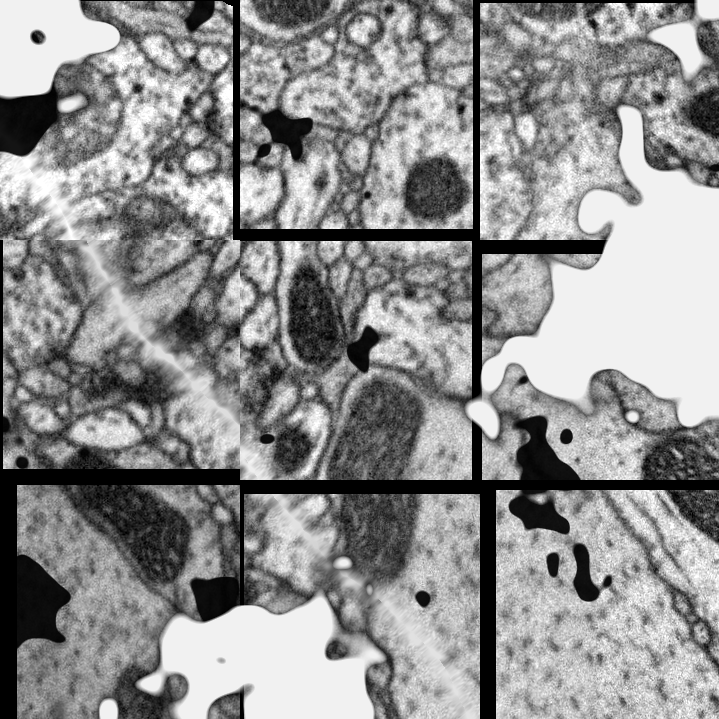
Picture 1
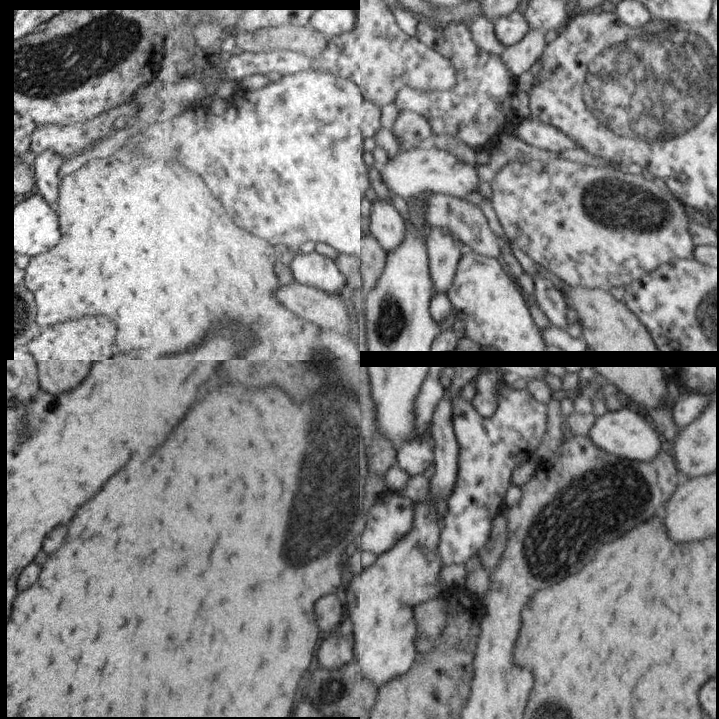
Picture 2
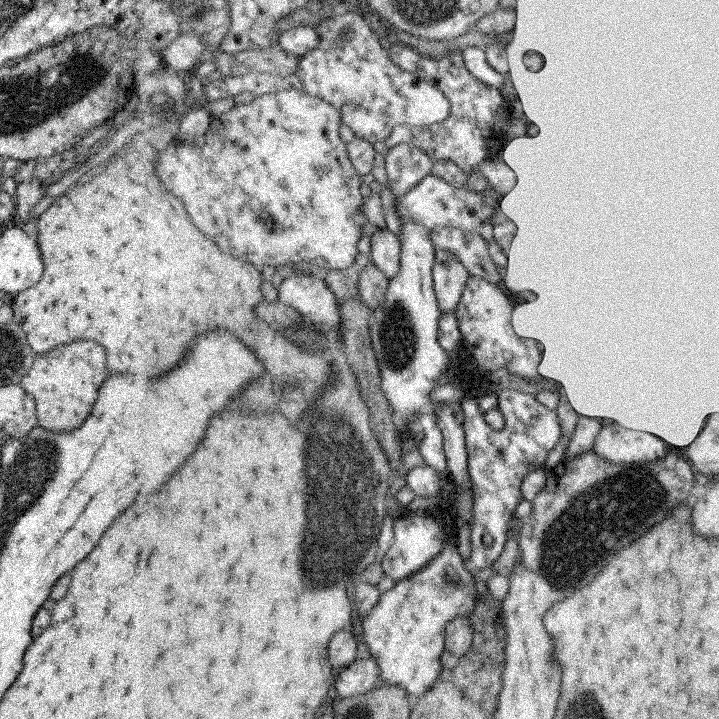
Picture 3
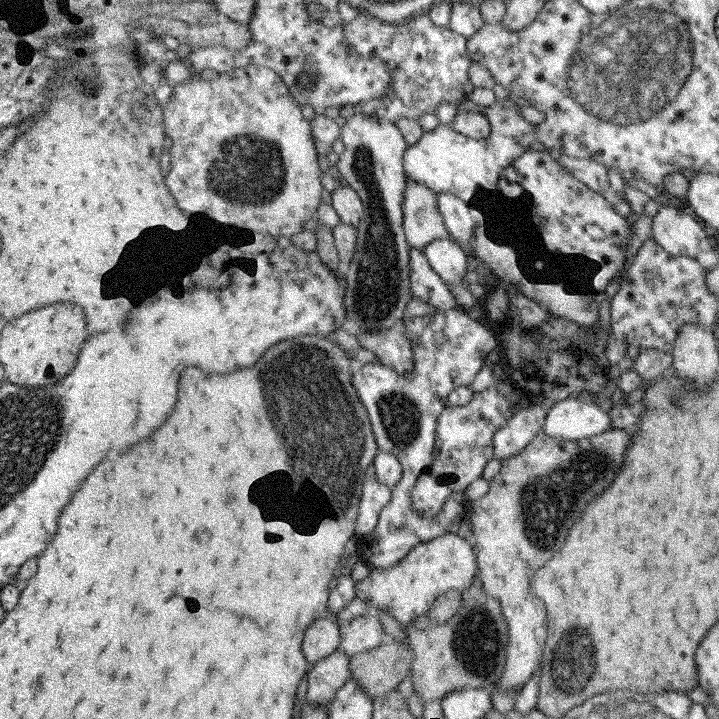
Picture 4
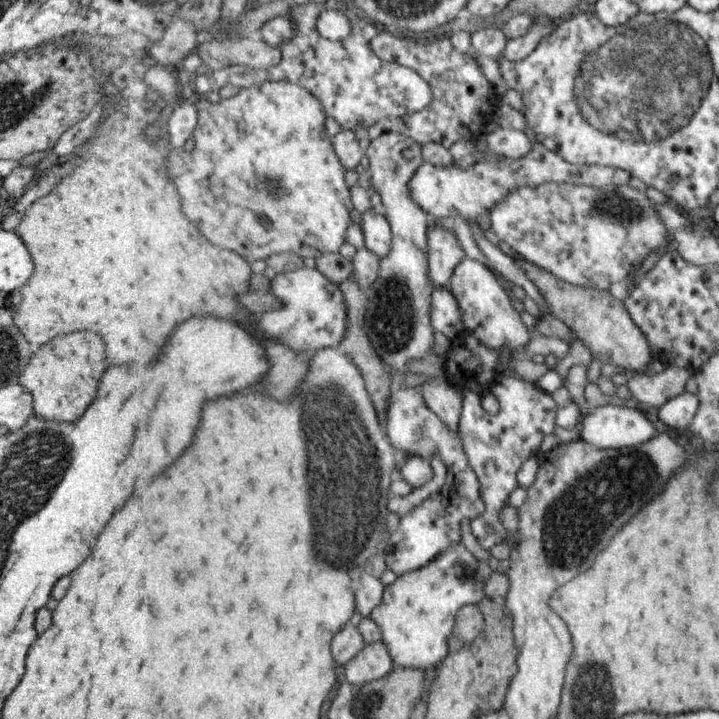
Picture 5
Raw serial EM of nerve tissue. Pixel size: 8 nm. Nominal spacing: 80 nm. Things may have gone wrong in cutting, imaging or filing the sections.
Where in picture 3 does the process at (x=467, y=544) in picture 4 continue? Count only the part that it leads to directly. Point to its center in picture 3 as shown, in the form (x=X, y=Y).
(x=407, y=632)

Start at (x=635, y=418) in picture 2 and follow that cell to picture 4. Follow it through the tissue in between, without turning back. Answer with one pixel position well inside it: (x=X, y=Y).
(x=576, y=419)

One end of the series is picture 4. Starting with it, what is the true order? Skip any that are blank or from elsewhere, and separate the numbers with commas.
4, 1, 5, 3, 2

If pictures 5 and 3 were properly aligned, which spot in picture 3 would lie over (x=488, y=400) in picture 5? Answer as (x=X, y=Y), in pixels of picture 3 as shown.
(x=491, y=414)

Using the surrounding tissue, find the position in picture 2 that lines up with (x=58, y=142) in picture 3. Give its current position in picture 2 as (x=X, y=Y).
(x=80, y=107)

